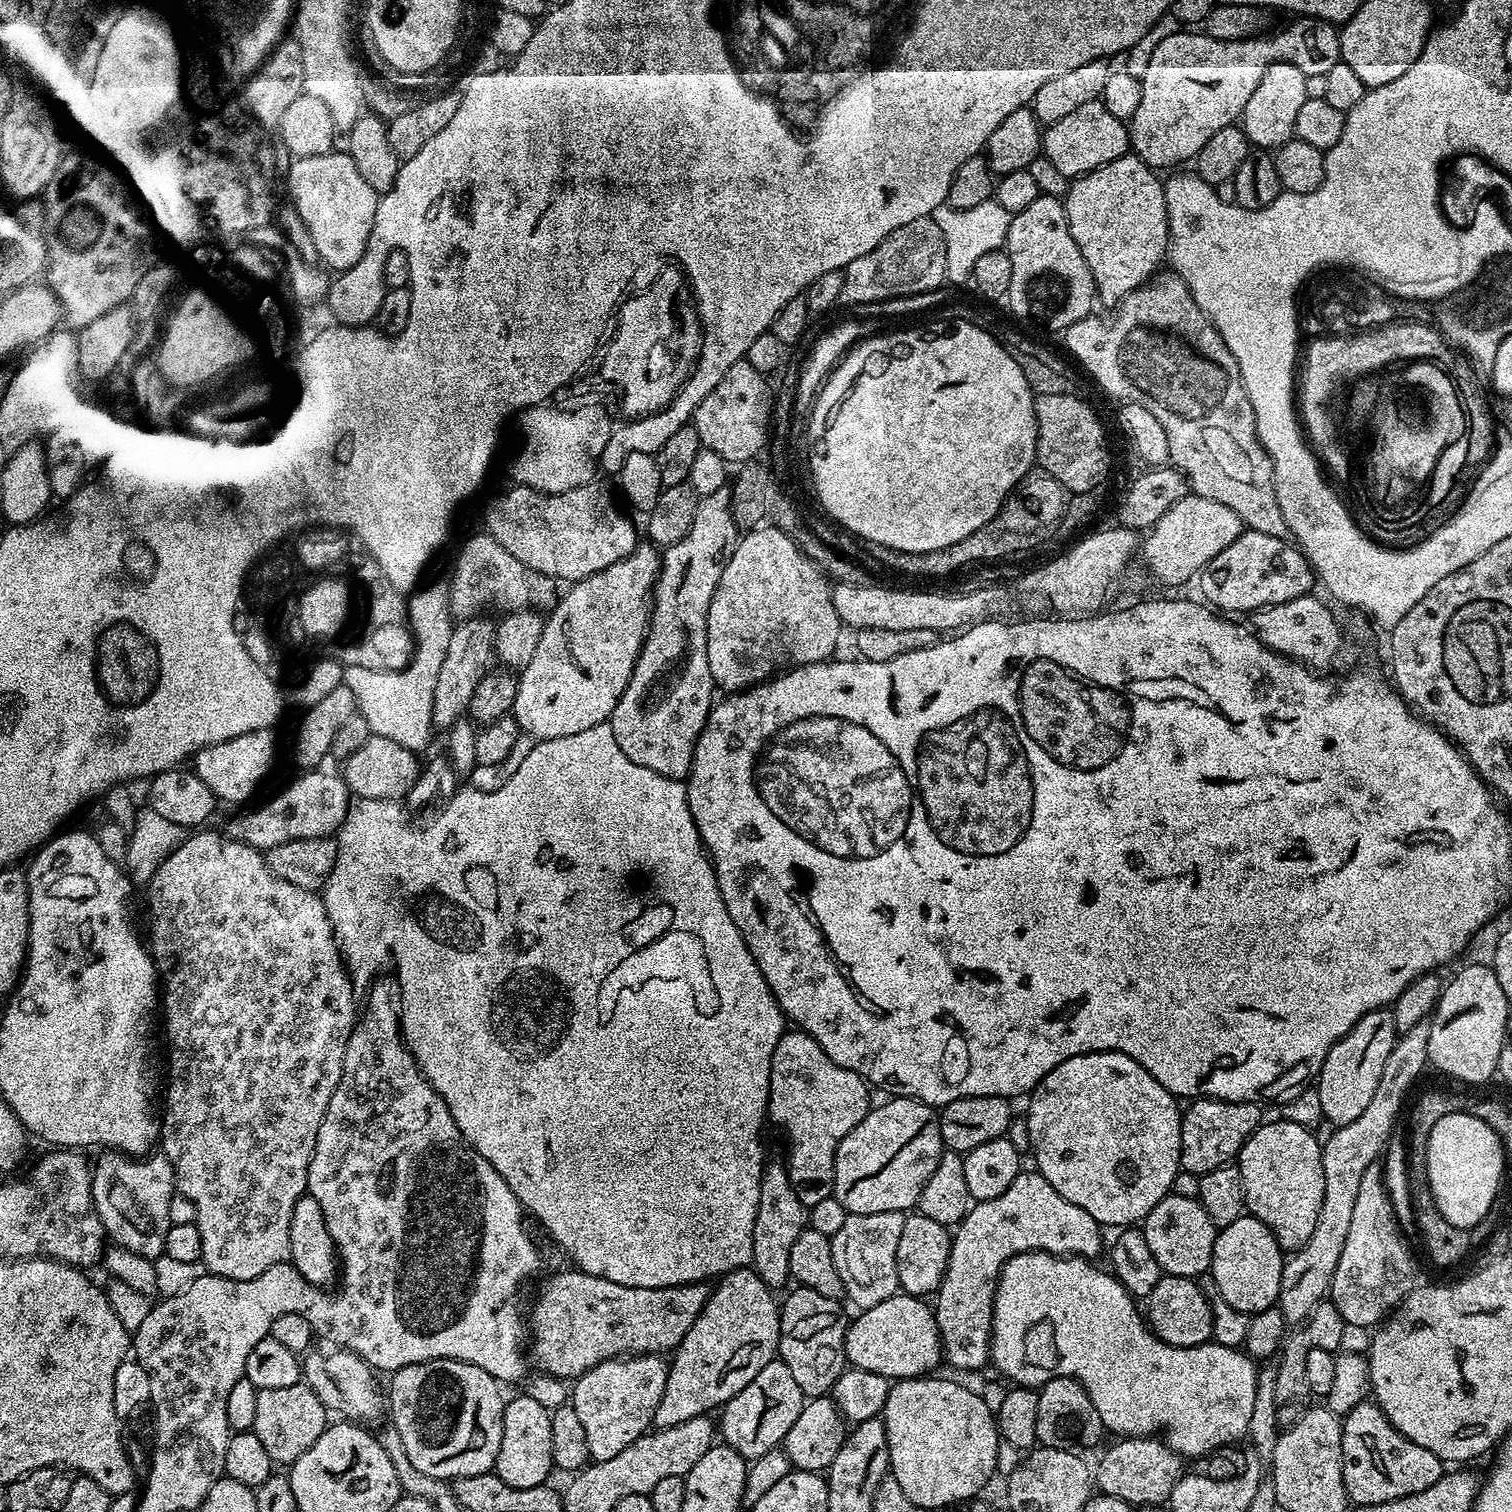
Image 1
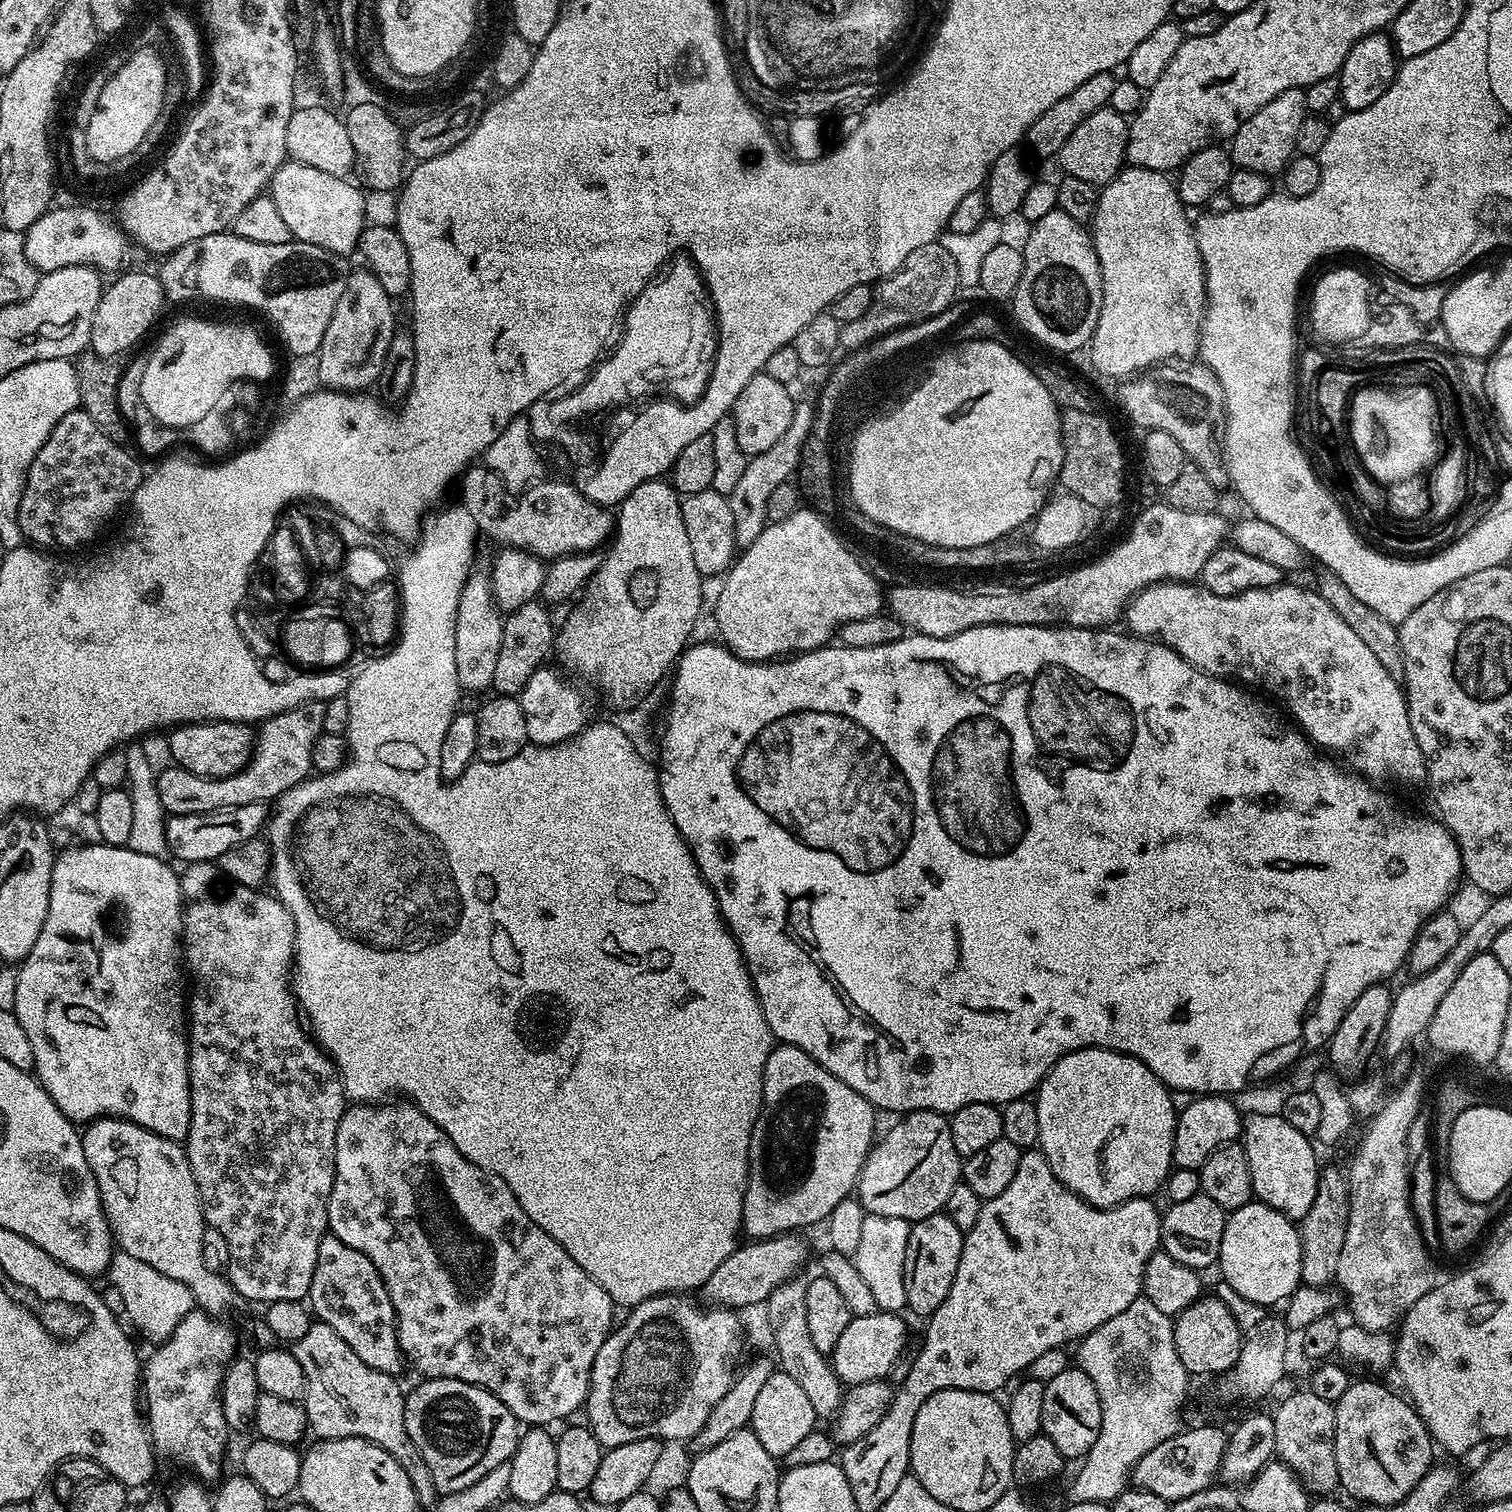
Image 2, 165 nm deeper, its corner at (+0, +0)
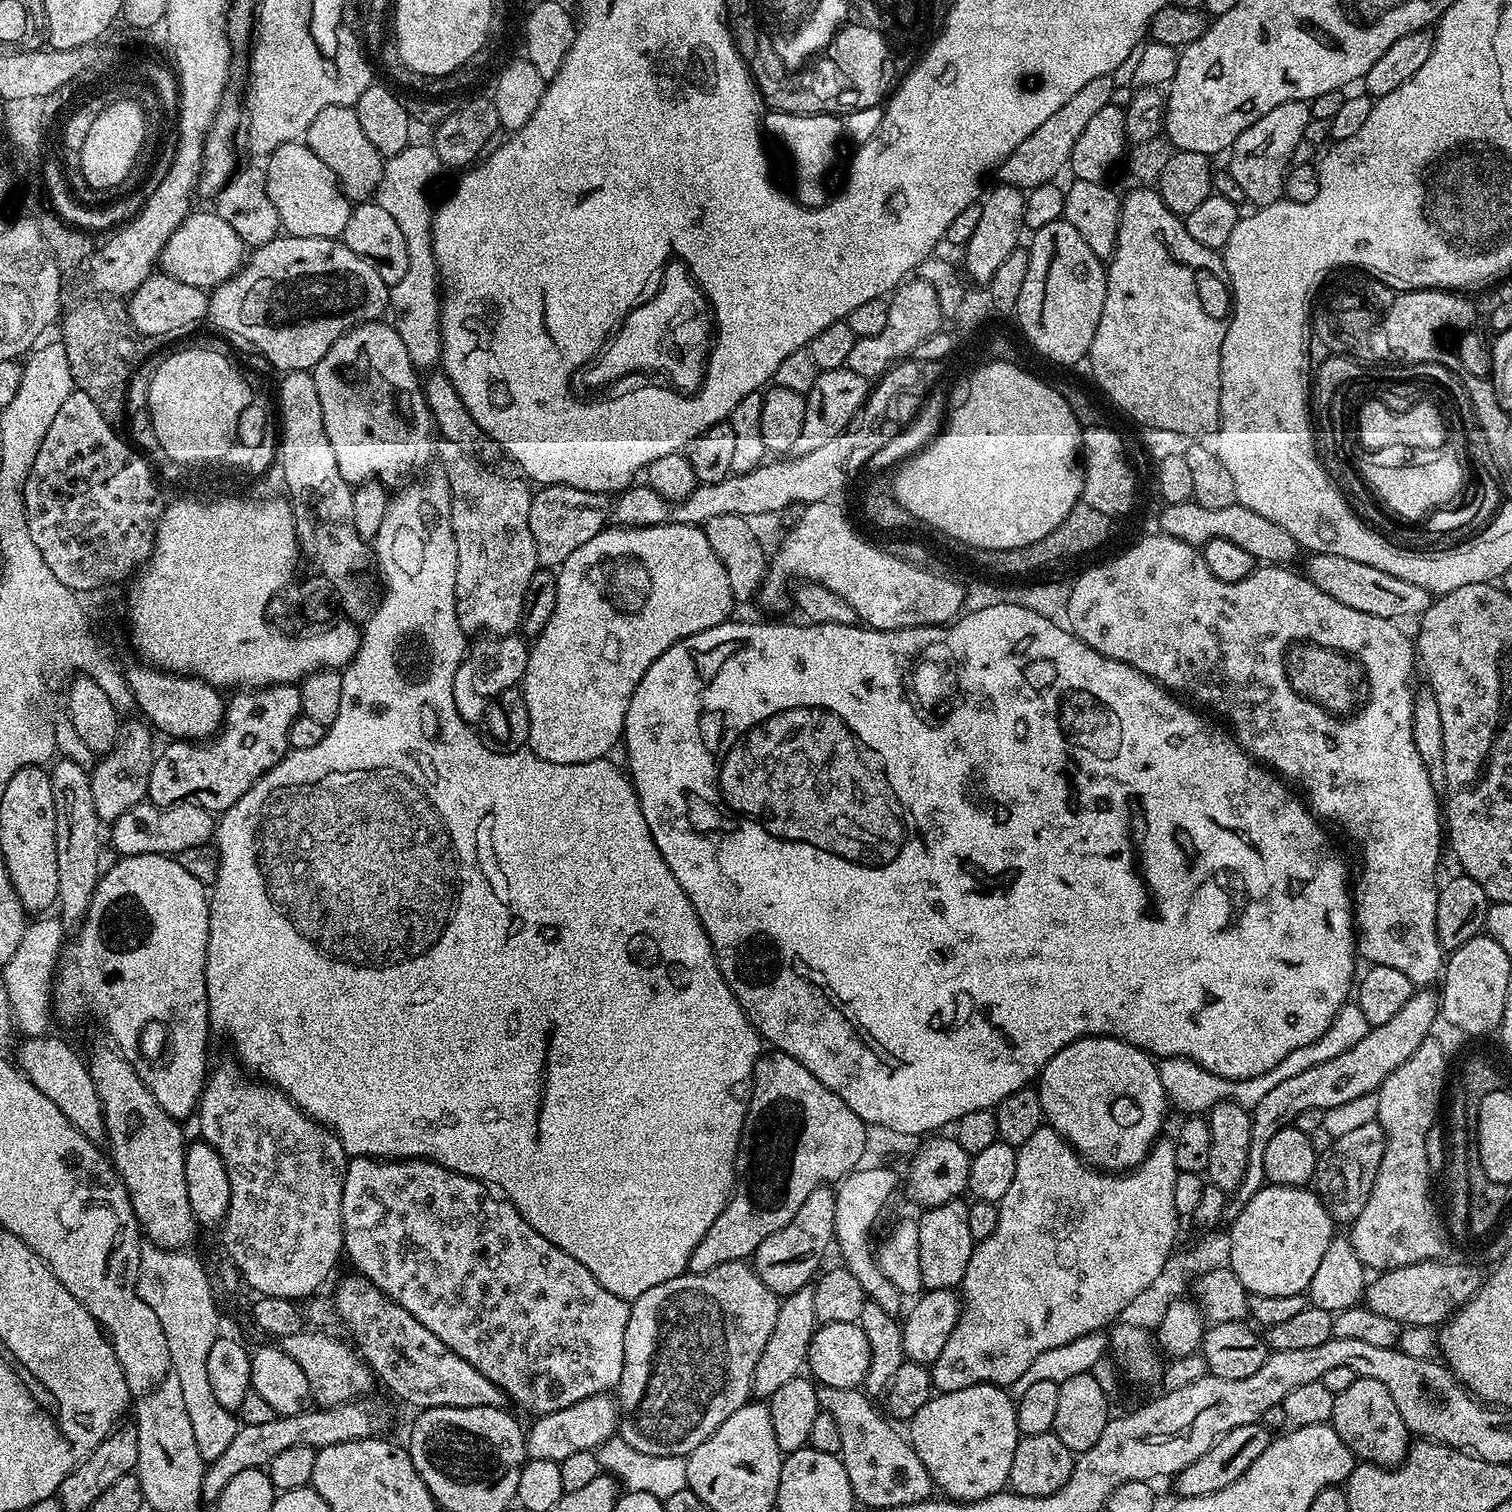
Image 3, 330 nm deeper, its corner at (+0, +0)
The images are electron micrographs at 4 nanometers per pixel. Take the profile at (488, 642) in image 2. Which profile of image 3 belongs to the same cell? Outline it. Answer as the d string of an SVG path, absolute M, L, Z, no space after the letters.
M466 456L456 459L446 475L451 488L451 528L458 547L455 613L459 626L468 634L488 630L511 635L519 629L526 590L539 567L529 524L531 487L521 477L500 474Z

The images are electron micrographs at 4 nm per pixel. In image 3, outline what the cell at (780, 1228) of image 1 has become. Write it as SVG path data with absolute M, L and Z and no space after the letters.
M823 1385L817 1387L816 1397L821 1409L832 1415L837 1423L838 1434L842 1434L839 1457L844 1464L846 1478L850 1478L852 1495L857 1505L891 1510L894 1506L917 1504L933 1495L934 1485L926 1466L922 1466L922 1458L914 1454L912 1445L901 1433L899 1436L891 1428L893 1425L885 1419L879 1407L876 1409L872 1405L875 1403L867 1392L860 1388Z

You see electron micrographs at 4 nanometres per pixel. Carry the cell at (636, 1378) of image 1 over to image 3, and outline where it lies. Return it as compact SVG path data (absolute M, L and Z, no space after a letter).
M732 1260L729 1264L719 1264L714 1270L703 1274L685 1274L678 1278L670 1278L670 1282L662 1282L662 1286L650 1286L646 1294L642 1294L630 1304L630 1318L626 1322L626 1334L624 1335L624 1365L622 1366L622 1378L618 1385L618 1435L630 1444L637 1452L650 1455L688 1457L734 1410L749 1403L753 1395L752 1379L754 1368L758 1366L758 1358L762 1350L766 1350L766 1342L770 1342L770 1334L774 1330L774 1321L778 1319L781 1297L758 1278L755 1267L743 1260Z

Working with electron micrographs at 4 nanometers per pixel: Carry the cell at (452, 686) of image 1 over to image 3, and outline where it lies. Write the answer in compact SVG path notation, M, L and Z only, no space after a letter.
M565 484L541 487L530 502L530 532L537 548L537 562L548 570L560 567L578 546L590 542L594 534L604 531L610 520L610 500L605 493L578 490Z

